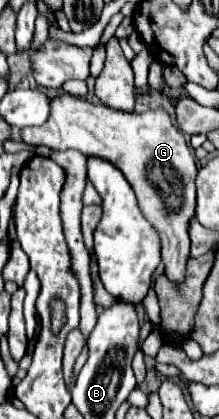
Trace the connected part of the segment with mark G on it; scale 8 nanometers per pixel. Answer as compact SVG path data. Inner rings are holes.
M59 94L49 100L49 120L35 128L21 128L21 140L27 146L79 150L85 156L101 156L119 168L131 184L143 216L159 232L165 274L173 282L185 276L185 262L189 258L187 224L195 216L197 164L183 132L163 108L141 114L119 112L103 104L91 104L79 96Z

